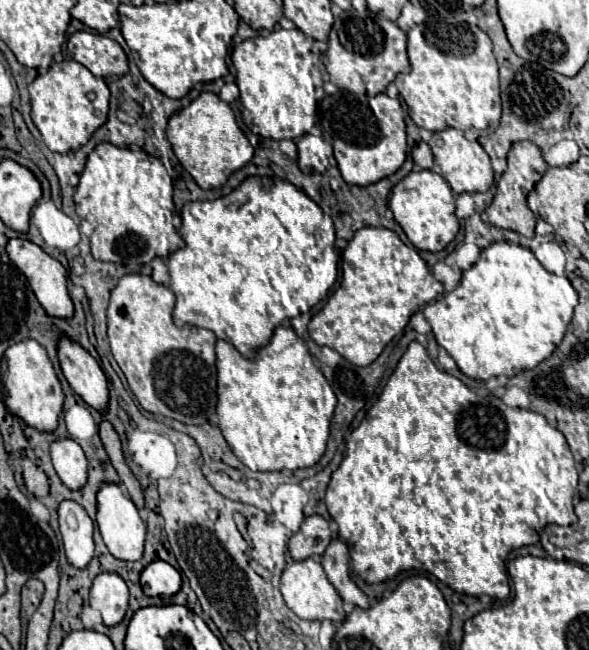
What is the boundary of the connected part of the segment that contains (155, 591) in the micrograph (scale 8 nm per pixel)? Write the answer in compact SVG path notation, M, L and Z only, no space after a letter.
M157 559L149 563L149 567L145 567L145 571L141 573L141 587L149 597L171 597L181 589L181 575L175 567Z

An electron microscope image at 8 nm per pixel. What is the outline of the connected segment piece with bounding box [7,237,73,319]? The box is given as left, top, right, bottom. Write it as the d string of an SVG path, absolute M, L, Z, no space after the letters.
M11 239L7 243L7 253L9 253L9 259L17 265L17 269L27 277L37 301L41 303L41 307L45 309L45 313L49 317L57 317L57 319L71 319L73 317L73 301L67 293L67 271L65 267L49 257L41 247L37 247L35 243L27 241L27 239Z

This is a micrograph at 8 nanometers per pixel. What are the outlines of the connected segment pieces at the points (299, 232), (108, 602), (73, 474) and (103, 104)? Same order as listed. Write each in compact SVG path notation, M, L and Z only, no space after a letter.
M247 177L237 189L233 189L227 197L219 197L215 201L189 201L183 205L181 209L181 229L179 235L185 241L185 247L171 253L167 258L167 266L169 275L171 275L171 291L175 293L175 309L173 309L173 321L177 327L183 327L185 323L195 325L195 327L205 327L209 331L213 331L219 339L231 343L237 351L241 351L241 355L253 359L255 351L259 347L263 347L265 343L269 343L275 327L281 325L283 319L291 319L297 317L301 313L309 312L313 305L317 305L321 299L325 299L327 291L331 289L331 285L337 279L337 263L340 261L339 253L335 249L335 229L333 229L333 221L329 215L325 215L321 211L321 207L311 201L299 187L291 185L289 181L283 181L279 177Z
M97 575L91 585L89 605L103 615L107 627L115 627L123 621L129 605L129 589L119 575Z
M59 439L51 445L51 459L65 487L77 491L87 483L87 459L73 439Z
M75 59L53 63L45 75L39 75L31 85L31 119L41 133L43 143L57 153L75 151L89 141L95 129L107 121L109 89L103 79L89 75L87 67L81 67Z

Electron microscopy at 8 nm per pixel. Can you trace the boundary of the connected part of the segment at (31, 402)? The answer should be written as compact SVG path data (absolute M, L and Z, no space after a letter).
M25 339L21 343L11 345L5 351L5 361L7 361L7 373L3 377L3 391L5 391L3 403L7 411L37 431L43 433L55 431L59 415L63 411L63 389L53 369L53 363L47 357L47 351L37 341Z

